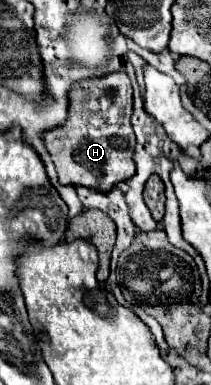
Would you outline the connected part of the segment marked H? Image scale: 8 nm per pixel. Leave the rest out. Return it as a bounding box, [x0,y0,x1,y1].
[44,72,136,192]

